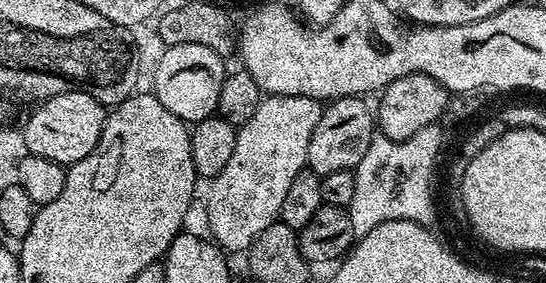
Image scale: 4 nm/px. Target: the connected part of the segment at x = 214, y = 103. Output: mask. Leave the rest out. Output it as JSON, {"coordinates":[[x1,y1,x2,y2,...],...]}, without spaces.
{"coordinates":[[173,44,163,49,156,73,152,76,151,91,178,119,185,122,205,120,218,106,218,94,226,75,225,61,214,50,193,44]]}

